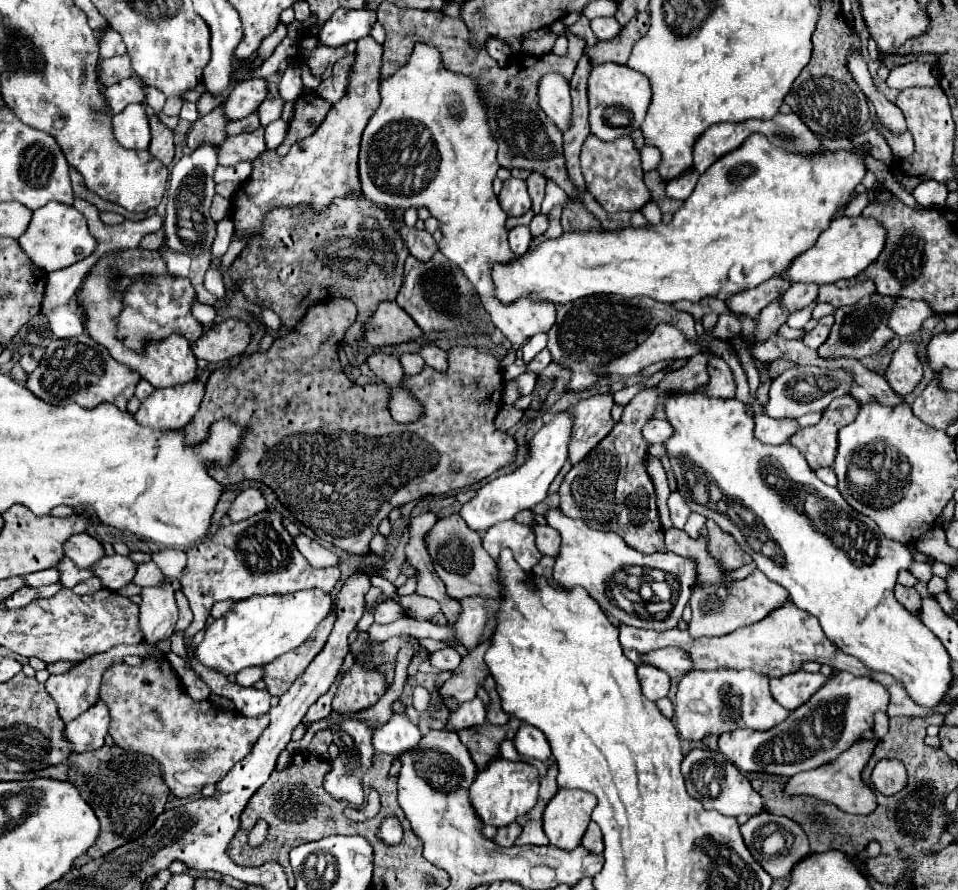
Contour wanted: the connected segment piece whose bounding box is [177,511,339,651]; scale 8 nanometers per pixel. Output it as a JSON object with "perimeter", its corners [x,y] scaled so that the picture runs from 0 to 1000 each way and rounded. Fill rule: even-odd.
{"perimeter":[[[289,574],[268,576],[262,583],[241,588],[231,592],[218,606],[204,610],[195,617],[195,637],[187,644],[185,653],[189,664],[197,673],[199,687],[204,691],[201,700],[193,709],[193,729],[201,725],[201,716],[214,707],[220,691],[220,682],[233,673],[258,673],[262,669],[283,669],[283,666],[306,666],[312,662],[333,660],[341,666],[348,664],[354,653],[352,637],[329,639],[308,615],[306,603],[297,597],[293,579]]]}

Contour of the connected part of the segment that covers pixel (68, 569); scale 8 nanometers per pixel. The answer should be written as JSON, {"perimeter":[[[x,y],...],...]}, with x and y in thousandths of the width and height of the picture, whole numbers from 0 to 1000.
{"perimeter":[[[68,626],[66,633],[59,635],[59,639],[64,642],[64,655],[66,655],[68,660],[72,660],[72,662],[76,662],[76,660],[82,657],[85,653],[97,648],[91,639],[82,639],[82,637],[80,637],[74,628],[70,628],[70,626]]]}

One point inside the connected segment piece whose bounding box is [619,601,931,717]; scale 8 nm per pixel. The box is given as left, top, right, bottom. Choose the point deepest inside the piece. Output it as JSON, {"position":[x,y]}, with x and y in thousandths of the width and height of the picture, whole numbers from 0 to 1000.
{"position":[811,725]}

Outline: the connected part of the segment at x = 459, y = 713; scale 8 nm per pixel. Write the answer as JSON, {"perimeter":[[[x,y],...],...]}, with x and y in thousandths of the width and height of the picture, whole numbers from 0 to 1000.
{"perimeter":[[[500,783],[483,790],[477,799],[473,799],[469,803],[469,810],[467,810],[467,819],[473,819],[473,821],[479,821],[483,817],[492,817],[492,815],[502,815],[506,810],[506,792]]]}

